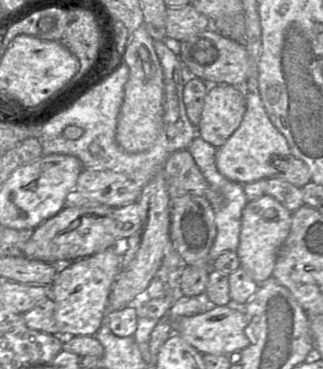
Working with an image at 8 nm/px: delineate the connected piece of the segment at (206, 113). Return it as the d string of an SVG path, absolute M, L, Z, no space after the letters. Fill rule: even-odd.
M211 85L204 99L197 135L219 148L240 126L245 112L242 87Z

